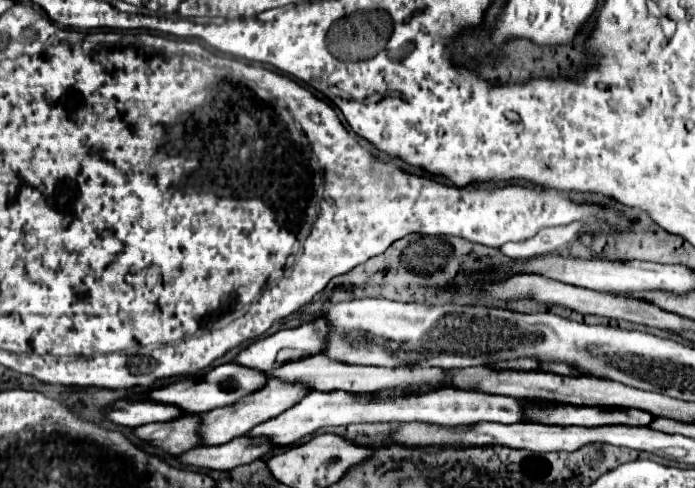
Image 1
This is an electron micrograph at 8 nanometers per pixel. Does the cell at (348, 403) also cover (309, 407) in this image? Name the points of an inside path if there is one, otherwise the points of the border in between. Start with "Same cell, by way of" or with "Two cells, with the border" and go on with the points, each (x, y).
Same cell, by way of (310, 408)

